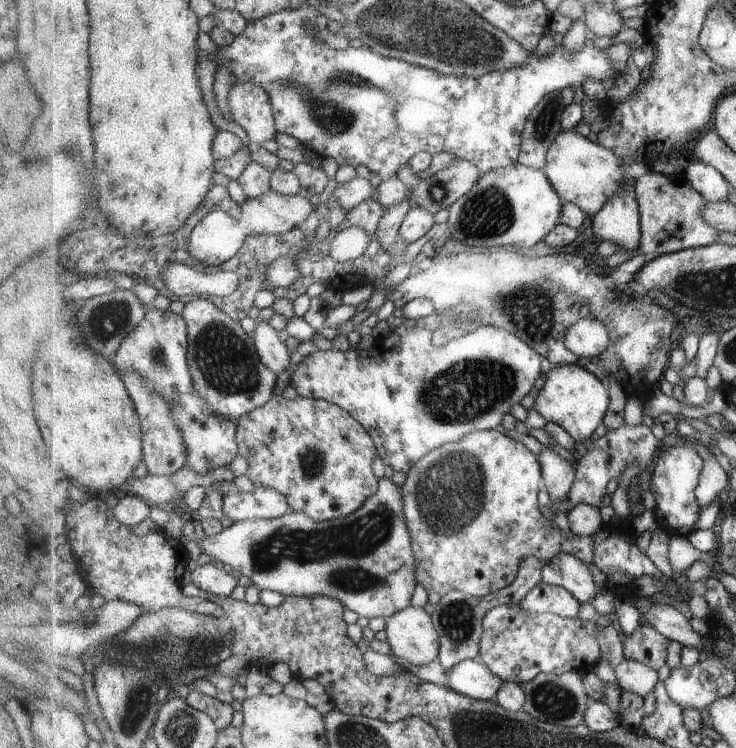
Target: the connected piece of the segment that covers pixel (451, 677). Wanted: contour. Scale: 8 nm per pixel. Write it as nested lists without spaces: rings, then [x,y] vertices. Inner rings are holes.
[[[467,659],[457,664],[451,672],[446,673],[444,682],[445,687],[482,701],[495,701],[503,683],[504,680],[493,674],[479,659]]]

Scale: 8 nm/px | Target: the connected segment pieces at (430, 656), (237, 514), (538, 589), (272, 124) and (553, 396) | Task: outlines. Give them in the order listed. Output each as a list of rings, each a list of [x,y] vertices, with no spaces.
[[[423,607],[406,608],[385,621],[394,656],[416,666],[439,660],[440,636]]]
[[[255,486],[253,492],[224,494],[223,510],[234,523],[256,518],[273,520],[287,515],[291,508],[287,498],[277,490]]]
[[[541,581],[520,604],[531,616],[551,613],[563,618],[578,618],[581,602],[569,589]]]
[[[234,81],[228,90],[228,108],[231,121],[239,124],[251,140],[251,145],[258,146],[269,140],[275,140],[278,128],[269,94],[255,84]]]
[[[556,365],[546,374],[546,380],[540,384],[536,390],[533,408],[537,414],[541,414],[548,423],[558,424],[567,430],[570,437],[576,444],[581,445],[585,440],[594,438],[597,426],[604,422],[605,415],[610,406],[610,386],[595,374],[589,372],[589,369],[581,368],[575,365]]]

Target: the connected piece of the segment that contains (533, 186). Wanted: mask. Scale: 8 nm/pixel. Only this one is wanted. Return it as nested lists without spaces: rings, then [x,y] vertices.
[[[517,161],[507,168],[484,173],[473,188],[448,208],[449,234],[457,240],[477,246],[517,246],[530,248],[559,223],[564,201],[542,169],[534,169]]]

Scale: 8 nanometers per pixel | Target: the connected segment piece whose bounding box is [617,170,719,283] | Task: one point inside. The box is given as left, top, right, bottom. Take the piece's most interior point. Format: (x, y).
(671, 210)

